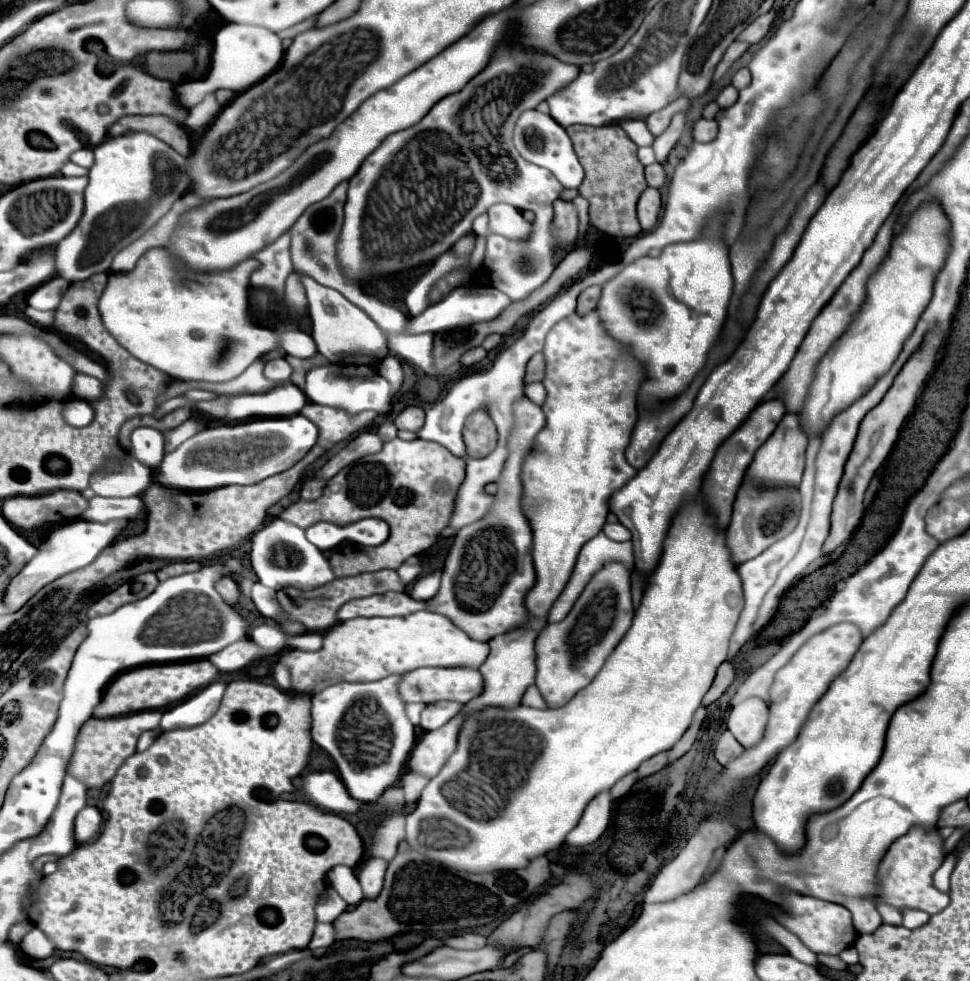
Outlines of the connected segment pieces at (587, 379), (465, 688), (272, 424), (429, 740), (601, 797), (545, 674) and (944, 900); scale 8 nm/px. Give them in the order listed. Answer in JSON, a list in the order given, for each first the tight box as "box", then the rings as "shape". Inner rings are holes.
[{"box":[521,311,643,629],"shape":[[[595,311],[579,317],[577,313],[573,313],[571,317],[559,321],[551,333],[547,335],[547,341],[545,341],[545,349],[543,349],[543,355],[545,355],[545,361],[547,361],[547,371],[545,371],[545,379],[543,379],[543,385],[547,389],[547,401],[543,405],[543,413],[547,417],[547,425],[545,429],[535,437],[535,443],[533,443],[533,451],[525,457],[523,461],[523,469],[521,469],[521,481],[523,481],[523,513],[531,525],[531,531],[533,531],[533,565],[535,565],[535,585],[531,587],[531,591],[527,593],[525,597],[525,605],[527,605],[527,611],[531,611],[531,617],[533,621],[539,621],[539,629],[543,629],[547,625],[547,615],[549,615],[549,609],[551,605],[555,603],[555,599],[561,595],[565,583],[569,581],[571,573],[573,573],[573,567],[575,567],[575,561],[577,561],[577,555],[581,551],[581,547],[593,539],[601,527],[605,525],[605,519],[607,519],[607,501],[609,497],[621,489],[637,471],[627,465],[625,461],[625,449],[629,445],[629,439],[631,439],[631,431],[637,423],[637,403],[635,403],[635,397],[637,397],[637,389],[643,381],[643,365],[639,365],[631,355],[625,353],[625,349],[617,343],[617,341],[611,341],[611,337],[607,337],[607,333],[603,333],[603,327],[599,325],[599,317],[595,317]]]},{"box":[399,667,483,705],"shape":[[[423,667],[411,673],[405,673],[399,683],[399,693],[407,703],[435,703],[435,701],[457,701],[461,705],[469,703],[473,697],[483,693],[483,677],[477,669],[471,667],[455,667],[455,669],[441,669],[441,667]]]},{"box":[157,415,319,491],"shape":[[[291,415],[281,419],[255,419],[239,425],[203,429],[175,451],[165,453],[157,483],[175,491],[209,491],[227,485],[253,485],[271,475],[291,469],[317,443],[319,429],[307,417]]]},{"box":[409,713,463,777],"shape":[[[459,713],[441,729],[425,733],[411,753],[409,769],[427,777],[435,777],[449,759],[449,755],[455,751],[455,741],[461,723],[463,723],[463,715]]]},{"box":[567,791,613,847],"shape":[[[601,791],[595,799],[589,801],[585,807],[585,813],[577,827],[567,835],[567,843],[573,847],[583,847],[595,843],[603,831],[609,825],[611,819],[611,807],[613,807],[613,797],[609,791]]]},{"box":[535,561,633,709],"shape":[[[617,561],[605,563],[603,569],[591,577],[591,581],[587,583],[585,591],[575,601],[569,615],[559,623],[547,625],[535,641],[535,653],[537,653],[537,683],[535,685],[539,687],[549,709],[557,709],[557,707],[565,705],[569,699],[575,697],[575,693],[585,689],[595,679],[595,675],[601,671],[609,653],[617,647],[621,637],[631,627],[631,619],[633,619],[631,571],[623,563],[617,563]]]},{"box":[875,827,949,915],"shape":[[[919,827],[911,829],[911,833],[903,835],[899,841],[891,845],[887,855],[883,857],[879,871],[877,871],[877,883],[881,889],[881,895],[875,897],[875,903],[887,901],[889,905],[897,909],[921,909],[929,915],[943,911],[949,905],[949,895],[937,891],[933,887],[933,873],[943,863],[943,839],[939,837],[937,829],[923,831]]]}]

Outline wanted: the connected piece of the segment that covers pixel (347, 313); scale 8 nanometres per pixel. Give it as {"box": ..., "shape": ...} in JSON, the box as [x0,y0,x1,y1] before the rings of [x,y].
{"box":[303,277,389,363],"shape":[[[303,277],[303,285],[307,289],[309,315],[313,323],[311,337],[317,345],[317,351],[323,357],[327,357],[329,363],[339,363],[341,355],[371,355],[375,359],[385,359],[389,355],[385,331],[381,331],[365,311],[349,303],[335,289],[329,289],[319,285],[317,281],[311,281],[311,277]]]}

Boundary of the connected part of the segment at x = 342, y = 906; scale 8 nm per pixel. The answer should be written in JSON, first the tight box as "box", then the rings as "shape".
{"box":[315,887,347,923],"shape":[[[327,887],[327,893],[321,897],[321,901],[315,907],[317,921],[319,923],[333,923],[345,909],[347,909],[347,903],[333,889]]]}

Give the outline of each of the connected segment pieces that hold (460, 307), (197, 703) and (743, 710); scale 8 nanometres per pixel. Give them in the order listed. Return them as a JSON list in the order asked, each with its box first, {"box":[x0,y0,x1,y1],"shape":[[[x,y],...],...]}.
[{"box":[407,287,511,335],"shape":[[[457,287],[453,289],[443,301],[428,307],[423,313],[411,317],[408,322],[407,333],[419,335],[419,333],[447,333],[447,329],[457,329],[463,325],[473,325],[479,321],[491,321],[495,319],[511,299],[505,297],[505,293],[499,293],[497,289],[477,289],[477,287]]]},{"box":[161,679,225,731],"shape":[[[219,679],[207,685],[205,689],[197,691],[195,695],[187,697],[185,701],[165,709],[161,719],[161,729],[169,731],[177,727],[195,727],[209,721],[219,709],[223,691],[225,691],[225,681]]]},{"box":[727,699,769,749],"shape":[[[747,699],[731,711],[727,727],[745,749],[751,749],[763,739],[767,717],[769,709],[761,699]]]}]

